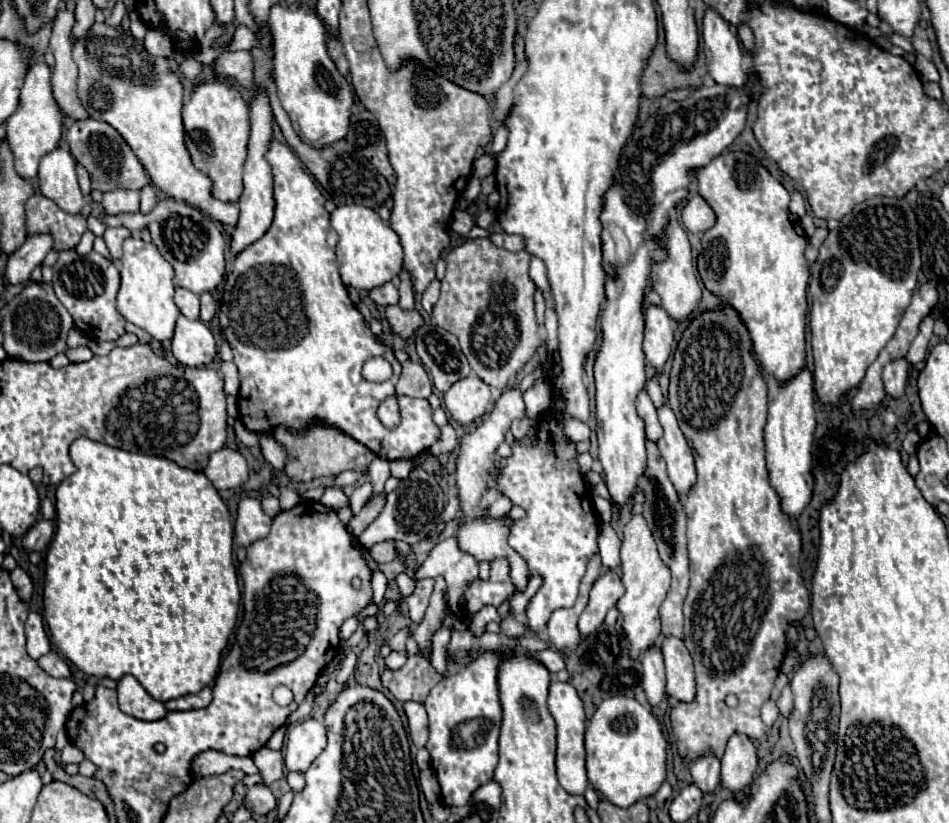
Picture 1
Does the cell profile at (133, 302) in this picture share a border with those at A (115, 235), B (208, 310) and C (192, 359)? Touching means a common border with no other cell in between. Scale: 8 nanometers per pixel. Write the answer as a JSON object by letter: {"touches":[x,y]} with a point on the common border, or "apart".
{"A":{"touches":[122,248]},"B":"apart","C":{"touches":[174,327]}}

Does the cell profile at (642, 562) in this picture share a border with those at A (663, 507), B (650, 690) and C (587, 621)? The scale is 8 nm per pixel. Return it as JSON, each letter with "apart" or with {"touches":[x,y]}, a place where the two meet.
{"A":{"touches":[666,568]},"B":{"touches":[647,649]},"C":{"touches":[623,587]}}

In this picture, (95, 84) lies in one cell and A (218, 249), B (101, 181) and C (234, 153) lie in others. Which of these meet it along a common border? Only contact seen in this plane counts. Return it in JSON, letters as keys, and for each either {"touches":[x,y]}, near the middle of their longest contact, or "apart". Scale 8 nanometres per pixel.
{"A":{"touches":[195,207]},"B":{"touches":[127,143]},"C":{"touches":[193,162]}}

